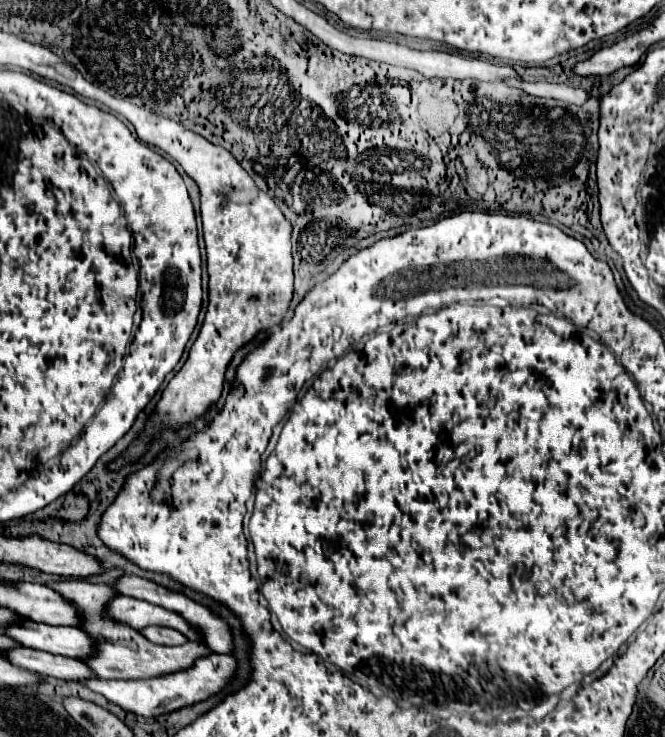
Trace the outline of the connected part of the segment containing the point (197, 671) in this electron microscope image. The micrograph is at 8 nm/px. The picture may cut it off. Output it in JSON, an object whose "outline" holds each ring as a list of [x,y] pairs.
{"outline":[[[211,654],[205,658],[199,658],[193,668],[175,672],[169,676],[159,676],[159,678],[149,678],[149,680],[101,680],[93,678],[87,680],[85,684],[93,690],[103,694],[109,702],[121,706],[127,712],[145,716],[145,718],[155,718],[163,714],[171,714],[179,708],[193,706],[197,702],[203,702],[215,694],[219,694],[235,676],[237,672],[237,662],[231,654]]]}

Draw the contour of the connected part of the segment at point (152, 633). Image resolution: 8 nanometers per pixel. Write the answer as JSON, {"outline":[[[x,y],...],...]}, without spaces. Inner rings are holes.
{"outline":[[[147,626],[141,630],[141,634],[161,646],[179,646],[179,644],[187,642],[187,638],[181,632],[177,632],[173,628],[163,628],[163,626]]]}

